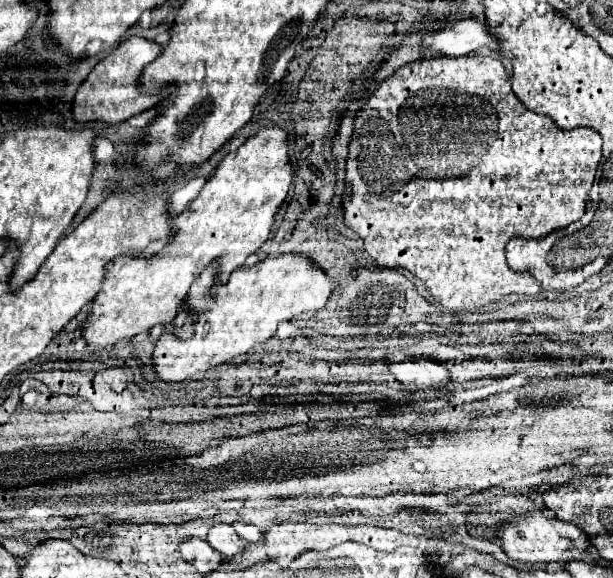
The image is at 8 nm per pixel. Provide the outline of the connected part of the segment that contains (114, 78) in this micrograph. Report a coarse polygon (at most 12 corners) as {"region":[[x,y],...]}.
{"region":[[129,37],[73,99],[77,121],[121,123],[157,105],[141,73],[163,53]]}

